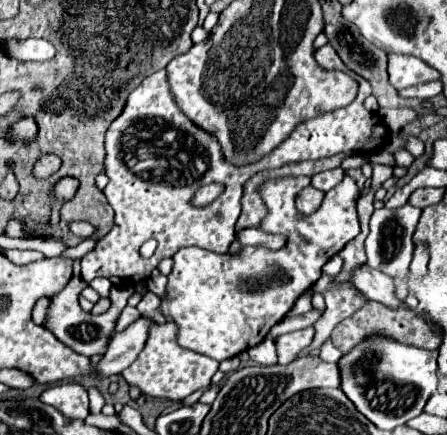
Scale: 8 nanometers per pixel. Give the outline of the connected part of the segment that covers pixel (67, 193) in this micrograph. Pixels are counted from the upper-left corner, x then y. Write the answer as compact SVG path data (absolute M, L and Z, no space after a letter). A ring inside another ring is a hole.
M72 177L62 178L52 188L50 223L57 224L60 221L59 210L61 205L73 198L79 186L78 180Z

